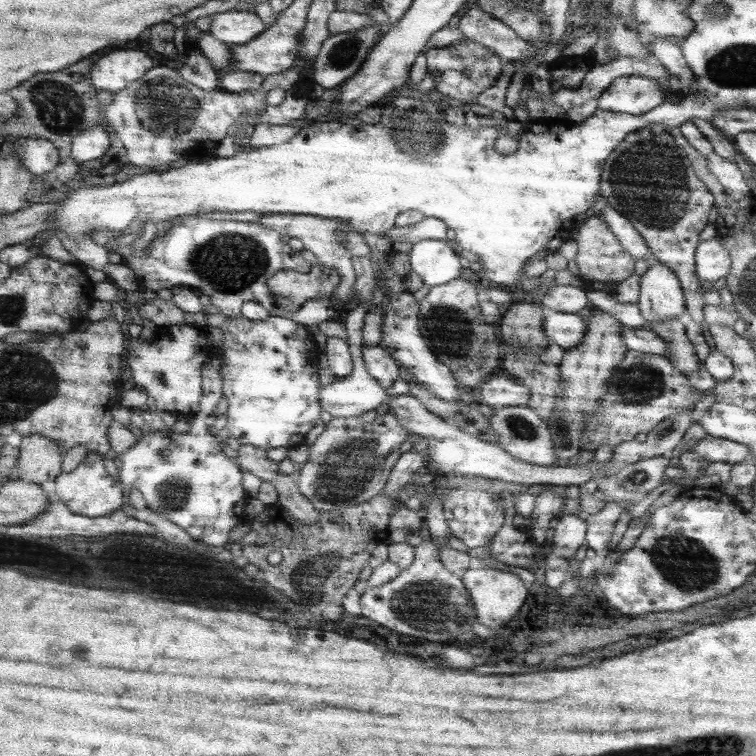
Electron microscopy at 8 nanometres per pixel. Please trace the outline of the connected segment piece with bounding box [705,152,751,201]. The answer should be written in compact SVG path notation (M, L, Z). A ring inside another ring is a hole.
M712 152L705 156L705 162L707 169L714 175L730 200L744 200L751 195L751 191L747 187L748 184L742 178L741 172L733 161L717 156Z

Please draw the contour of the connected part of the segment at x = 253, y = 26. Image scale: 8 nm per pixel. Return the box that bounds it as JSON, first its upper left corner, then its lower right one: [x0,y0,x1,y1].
[208,8,268,45]

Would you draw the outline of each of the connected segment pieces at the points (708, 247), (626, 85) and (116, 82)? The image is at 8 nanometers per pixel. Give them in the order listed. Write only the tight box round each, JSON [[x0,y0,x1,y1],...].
[[694,237,729,283],[596,76,666,116],[91,48,156,95]]

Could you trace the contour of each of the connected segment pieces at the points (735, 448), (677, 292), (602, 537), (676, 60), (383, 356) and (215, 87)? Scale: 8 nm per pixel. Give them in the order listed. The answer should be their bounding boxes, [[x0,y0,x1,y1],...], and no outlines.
[[690,437,750,465],[636,262,685,328],[584,501,624,557],[650,39,695,94],[362,344,398,389],[181,48,223,92]]

